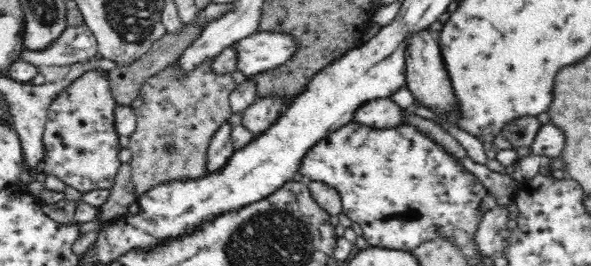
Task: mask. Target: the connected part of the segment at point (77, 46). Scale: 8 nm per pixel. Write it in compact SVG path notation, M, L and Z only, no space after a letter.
M86 25L67 27L54 41L43 50L26 47L17 55L20 61L31 63L34 67L69 66L99 56L97 39Z

